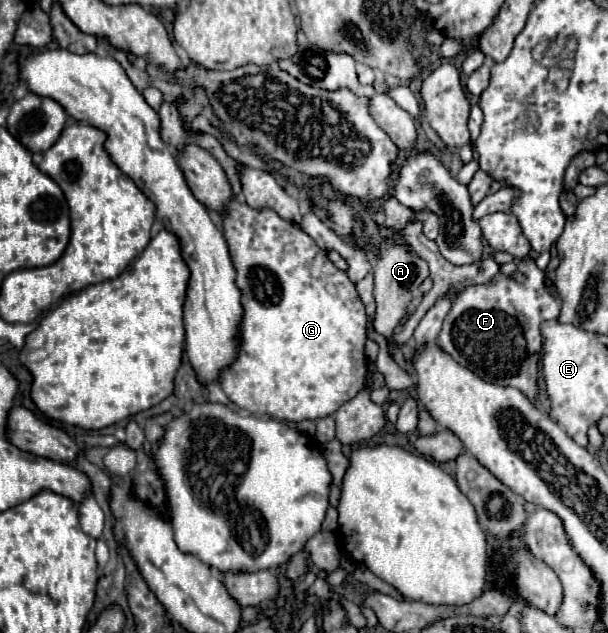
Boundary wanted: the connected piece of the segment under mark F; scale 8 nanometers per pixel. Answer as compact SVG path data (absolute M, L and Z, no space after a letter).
M523 259L519 271L527 281L515 283L499 273L493 285L473 285L465 289L451 305L439 333L439 347L459 365L475 371L479 377L495 379L501 385L521 389L529 399L537 397L537 363L541 357L541 323L557 319L559 303L545 287L545 273L533 259Z

